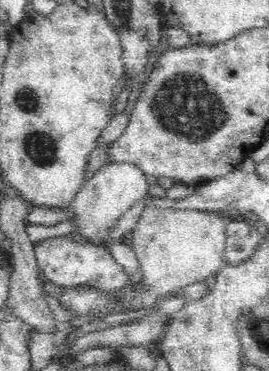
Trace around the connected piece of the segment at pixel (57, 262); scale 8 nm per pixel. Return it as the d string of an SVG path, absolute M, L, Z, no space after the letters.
M71 235L44 239L35 244L37 266L44 280L66 289L75 286L90 286L102 293L116 293L128 282L130 275L112 257L106 247L88 243L86 240L72 237Z

